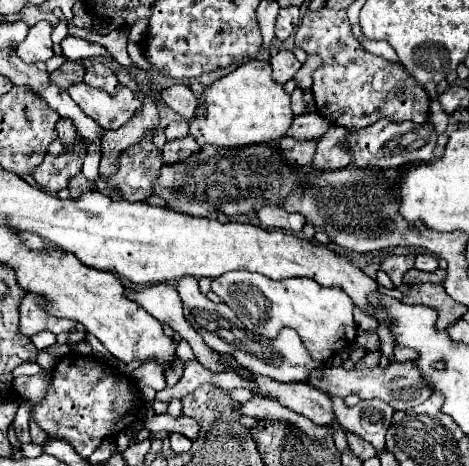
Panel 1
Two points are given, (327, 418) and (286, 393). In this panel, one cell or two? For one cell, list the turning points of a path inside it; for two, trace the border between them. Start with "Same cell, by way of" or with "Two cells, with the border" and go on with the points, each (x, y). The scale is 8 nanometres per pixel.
Same cell, by way of (306, 407)

